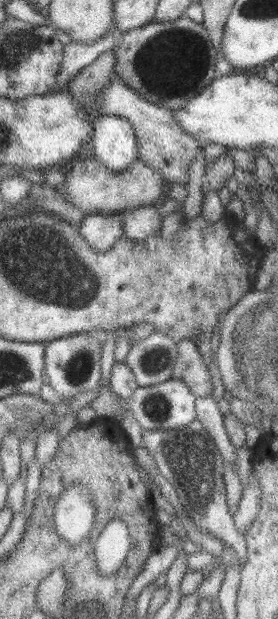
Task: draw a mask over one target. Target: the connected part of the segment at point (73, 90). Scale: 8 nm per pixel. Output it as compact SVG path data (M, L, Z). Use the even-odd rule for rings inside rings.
M116 31L114 34L114 46L112 50L100 53L92 63L83 67L67 83L67 92L77 103L91 103L94 97L99 95L101 89L106 85L109 75L114 72L114 51L122 33Z

